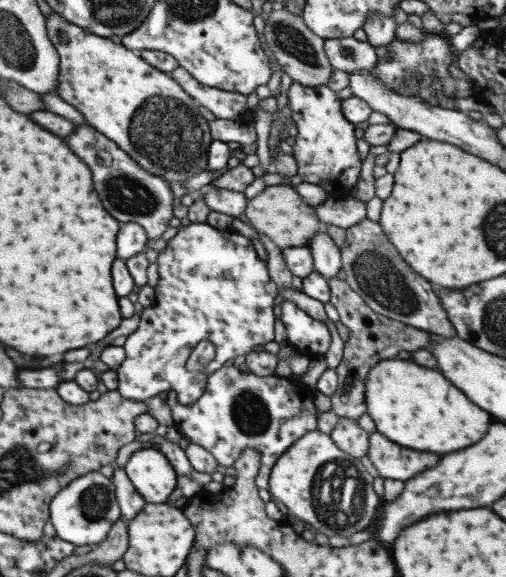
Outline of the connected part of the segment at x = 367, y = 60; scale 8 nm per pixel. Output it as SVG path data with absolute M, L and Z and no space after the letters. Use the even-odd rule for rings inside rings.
M354 36L327 39L324 48L332 67L348 74L372 69L378 60L375 48L368 41L359 41Z

